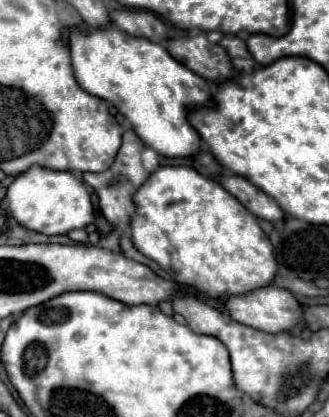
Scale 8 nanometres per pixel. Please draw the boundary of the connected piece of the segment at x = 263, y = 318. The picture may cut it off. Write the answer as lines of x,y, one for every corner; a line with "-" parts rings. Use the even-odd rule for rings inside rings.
259,287
245,295
229,295
219,303
223,305
223,309
229,313
233,321
239,321
243,325
249,325
253,329
261,329
267,333
289,331
301,319
301,303
287,289
279,289
279,287

